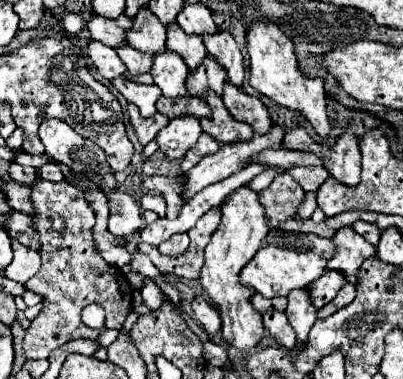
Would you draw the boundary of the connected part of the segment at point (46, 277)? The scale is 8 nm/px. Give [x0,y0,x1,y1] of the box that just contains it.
[23,180,133,360]

